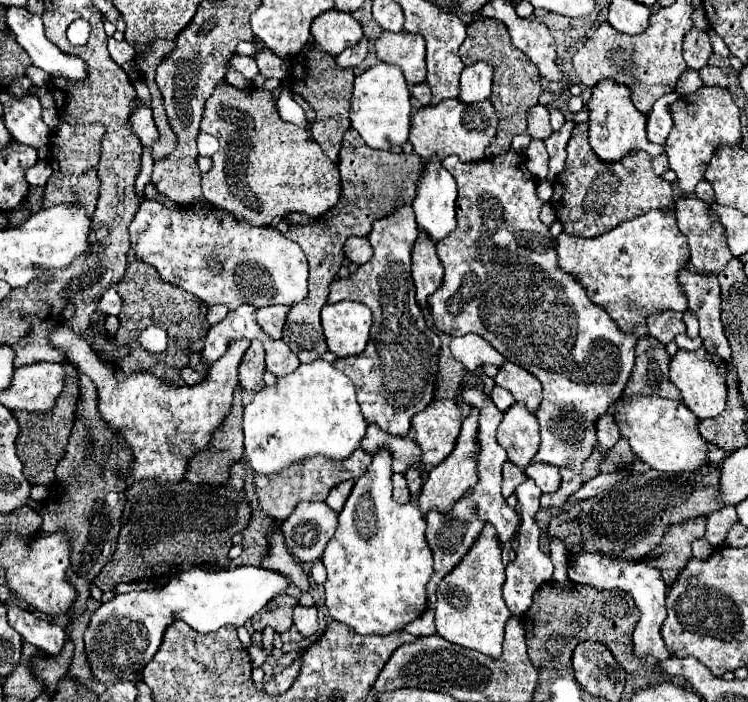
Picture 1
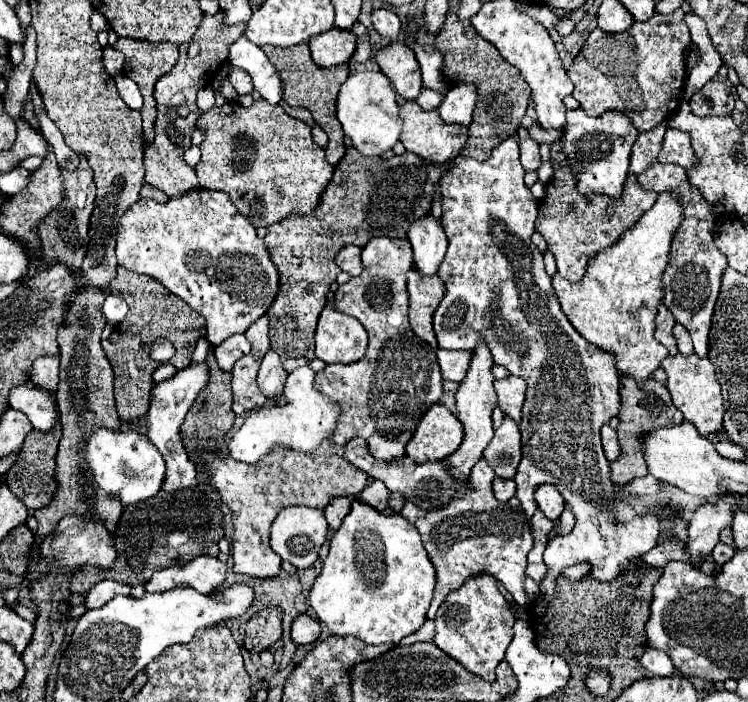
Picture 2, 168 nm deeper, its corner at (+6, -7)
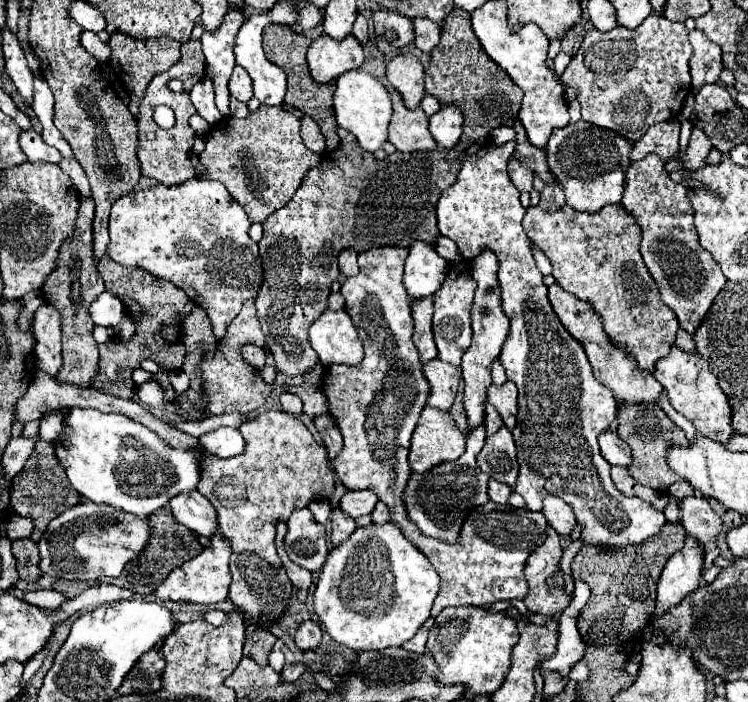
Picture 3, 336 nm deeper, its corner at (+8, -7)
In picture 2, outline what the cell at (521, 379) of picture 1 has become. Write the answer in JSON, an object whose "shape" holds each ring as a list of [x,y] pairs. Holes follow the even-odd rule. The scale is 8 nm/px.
{"shape":[[[509,375],[505,379],[495,381],[495,391],[497,391],[499,407],[503,409],[503,413],[519,423],[521,421],[521,407],[525,403],[527,383],[523,379],[519,379],[519,377]]]}

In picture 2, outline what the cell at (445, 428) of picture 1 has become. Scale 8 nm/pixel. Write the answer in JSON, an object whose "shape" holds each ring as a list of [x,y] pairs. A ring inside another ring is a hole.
{"shape":[[[441,403],[429,407],[417,425],[413,437],[407,443],[405,453],[415,463],[441,461],[449,457],[463,439],[463,425],[459,419]]]}

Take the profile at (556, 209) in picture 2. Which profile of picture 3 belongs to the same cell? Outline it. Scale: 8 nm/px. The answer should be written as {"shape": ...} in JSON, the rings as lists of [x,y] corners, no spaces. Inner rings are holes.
{"shape":[[[553,183],[553,187],[543,189],[539,205],[527,209],[527,215],[523,219],[523,229],[527,237],[533,241],[533,245],[539,251],[543,251],[547,259],[551,261],[555,283],[567,293],[575,295],[577,299],[591,303],[591,307],[595,309],[595,313],[601,317],[605,325],[605,333],[609,341],[621,349],[625,345],[629,355],[633,355],[637,367],[641,367],[641,371],[653,373],[655,361],[659,357],[665,357],[669,353],[669,347],[675,343],[679,321],[675,313],[661,301],[657,283],[653,281],[653,277],[649,275],[641,259],[641,253],[639,253],[641,235],[639,235],[635,219],[621,205],[605,205],[601,211],[593,215],[575,211],[573,207],[565,203],[565,195],[561,187]]]}

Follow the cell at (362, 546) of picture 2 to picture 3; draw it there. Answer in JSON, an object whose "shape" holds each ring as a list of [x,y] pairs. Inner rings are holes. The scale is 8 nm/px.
{"shape":[[[393,523],[369,525],[365,529],[355,529],[341,547],[331,549],[317,581],[315,613],[333,641],[353,651],[381,651],[385,647],[401,647],[421,629],[429,619],[437,591],[439,579],[433,565],[405,539],[405,535],[401,535],[401,531],[397,531],[397,527],[393,527]]]}

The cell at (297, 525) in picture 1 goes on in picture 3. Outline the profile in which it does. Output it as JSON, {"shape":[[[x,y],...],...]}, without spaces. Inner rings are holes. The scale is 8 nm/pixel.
{"shape":[[[309,509],[293,511],[287,525],[285,549],[289,559],[309,571],[321,571],[329,553],[325,527],[315,521]]]}

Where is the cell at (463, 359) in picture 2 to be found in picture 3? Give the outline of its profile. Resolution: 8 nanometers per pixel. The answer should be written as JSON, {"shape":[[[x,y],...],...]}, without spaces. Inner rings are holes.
{"shape":[[[433,359],[423,365],[423,375],[431,385],[427,405],[441,411],[449,411],[461,383],[461,369],[441,363],[439,359]]]}

